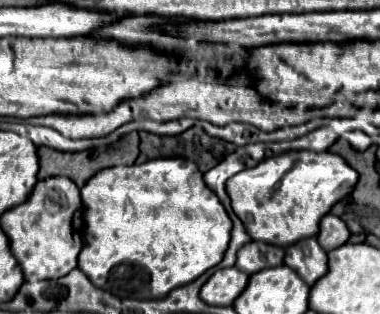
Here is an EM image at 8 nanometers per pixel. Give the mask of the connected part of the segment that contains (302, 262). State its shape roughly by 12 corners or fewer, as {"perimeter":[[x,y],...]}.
{"perimeter":[[311,236],[285,250],[285,264],[313,286],[327,252]]}

